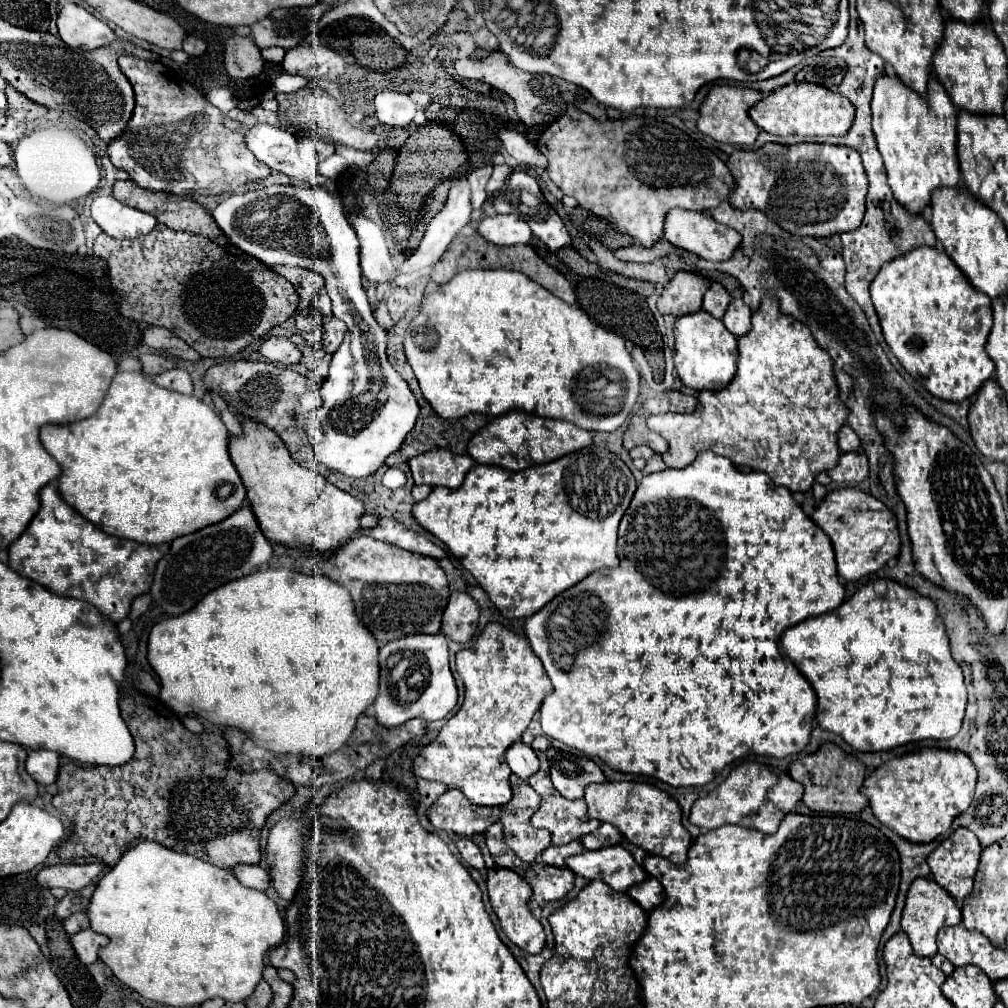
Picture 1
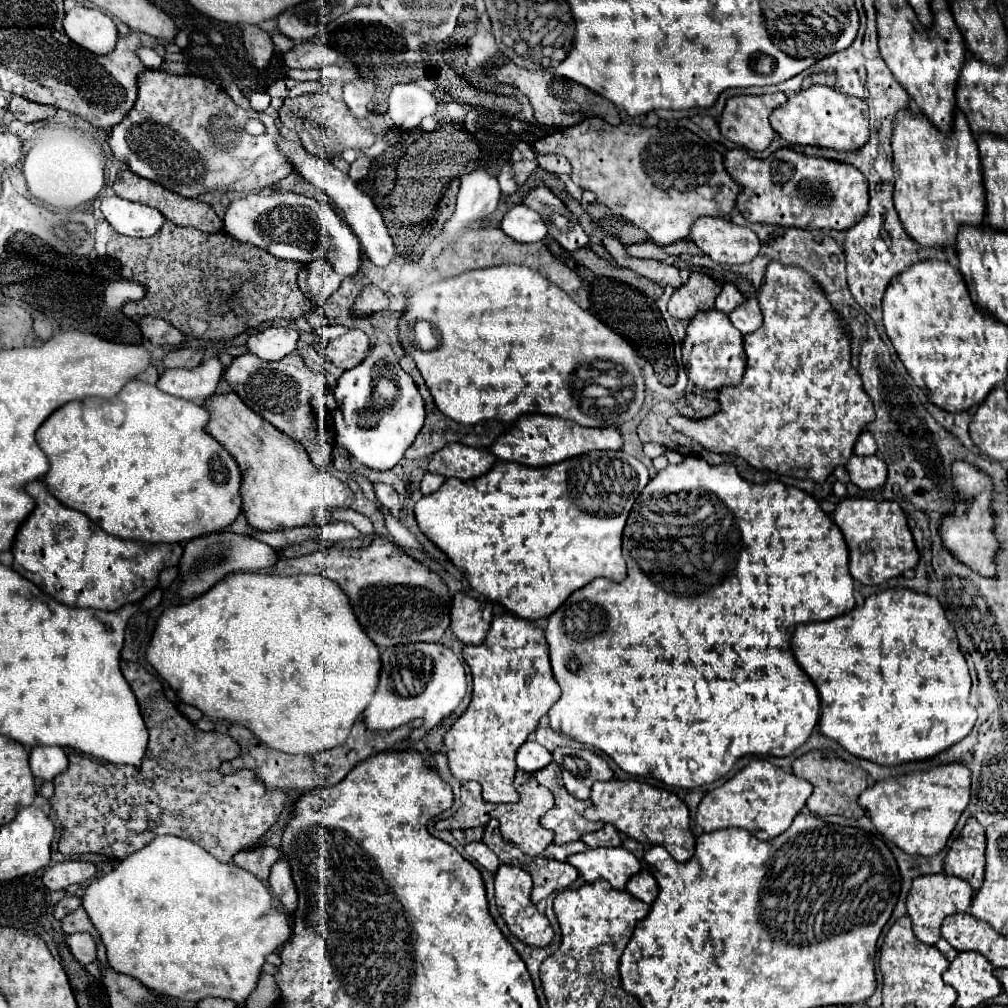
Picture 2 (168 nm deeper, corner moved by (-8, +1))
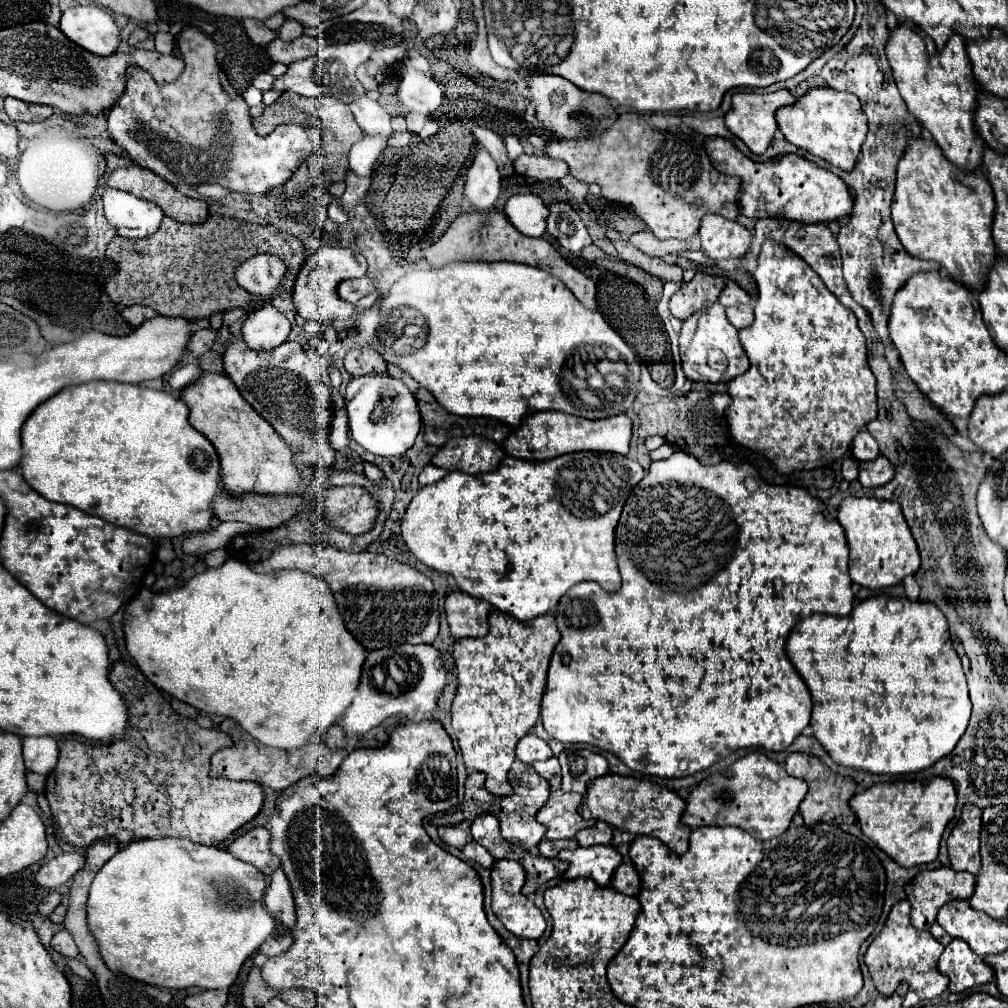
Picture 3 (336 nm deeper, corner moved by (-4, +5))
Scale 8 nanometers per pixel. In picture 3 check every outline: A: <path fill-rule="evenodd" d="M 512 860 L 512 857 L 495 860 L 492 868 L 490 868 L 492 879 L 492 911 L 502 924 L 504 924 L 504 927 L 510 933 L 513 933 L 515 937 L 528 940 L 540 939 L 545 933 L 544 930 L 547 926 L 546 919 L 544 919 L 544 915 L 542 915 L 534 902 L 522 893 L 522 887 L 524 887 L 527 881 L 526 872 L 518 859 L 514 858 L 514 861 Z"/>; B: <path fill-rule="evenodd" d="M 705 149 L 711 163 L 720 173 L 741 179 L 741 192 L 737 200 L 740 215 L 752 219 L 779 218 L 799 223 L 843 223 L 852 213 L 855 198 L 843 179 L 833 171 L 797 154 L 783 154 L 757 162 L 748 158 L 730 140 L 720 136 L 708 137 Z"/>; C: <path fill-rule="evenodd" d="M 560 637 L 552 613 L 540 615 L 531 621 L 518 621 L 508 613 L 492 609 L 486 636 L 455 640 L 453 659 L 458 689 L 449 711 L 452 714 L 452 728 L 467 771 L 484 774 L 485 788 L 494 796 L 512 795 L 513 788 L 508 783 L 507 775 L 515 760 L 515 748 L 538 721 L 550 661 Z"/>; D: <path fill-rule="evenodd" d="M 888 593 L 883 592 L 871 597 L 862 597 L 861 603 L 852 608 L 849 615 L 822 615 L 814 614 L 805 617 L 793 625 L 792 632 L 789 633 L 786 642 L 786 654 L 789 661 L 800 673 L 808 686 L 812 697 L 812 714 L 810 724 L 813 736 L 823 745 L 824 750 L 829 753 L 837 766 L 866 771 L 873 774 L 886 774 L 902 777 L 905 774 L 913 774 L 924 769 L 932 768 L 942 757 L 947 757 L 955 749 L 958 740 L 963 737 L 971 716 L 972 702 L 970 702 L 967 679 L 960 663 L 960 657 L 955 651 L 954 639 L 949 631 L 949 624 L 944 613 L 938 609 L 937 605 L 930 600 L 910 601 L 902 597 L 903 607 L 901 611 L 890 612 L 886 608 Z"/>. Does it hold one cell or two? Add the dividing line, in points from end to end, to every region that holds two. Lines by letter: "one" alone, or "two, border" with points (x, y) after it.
A: one
B: one
C: one
D: one

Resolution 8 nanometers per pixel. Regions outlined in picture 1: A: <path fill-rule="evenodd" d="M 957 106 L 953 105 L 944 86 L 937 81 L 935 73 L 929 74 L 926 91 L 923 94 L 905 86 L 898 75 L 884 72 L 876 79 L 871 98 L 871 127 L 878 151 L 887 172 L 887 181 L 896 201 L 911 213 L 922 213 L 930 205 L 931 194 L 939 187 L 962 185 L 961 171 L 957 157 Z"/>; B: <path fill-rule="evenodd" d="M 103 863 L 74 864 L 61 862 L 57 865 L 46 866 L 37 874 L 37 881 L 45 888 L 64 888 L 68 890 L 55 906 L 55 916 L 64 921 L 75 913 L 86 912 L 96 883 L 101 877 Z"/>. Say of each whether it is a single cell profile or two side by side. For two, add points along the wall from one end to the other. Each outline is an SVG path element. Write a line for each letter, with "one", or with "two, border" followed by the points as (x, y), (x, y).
A: one
B: two, border (95, 884), (91, 882), (77, 890), (68, 891)

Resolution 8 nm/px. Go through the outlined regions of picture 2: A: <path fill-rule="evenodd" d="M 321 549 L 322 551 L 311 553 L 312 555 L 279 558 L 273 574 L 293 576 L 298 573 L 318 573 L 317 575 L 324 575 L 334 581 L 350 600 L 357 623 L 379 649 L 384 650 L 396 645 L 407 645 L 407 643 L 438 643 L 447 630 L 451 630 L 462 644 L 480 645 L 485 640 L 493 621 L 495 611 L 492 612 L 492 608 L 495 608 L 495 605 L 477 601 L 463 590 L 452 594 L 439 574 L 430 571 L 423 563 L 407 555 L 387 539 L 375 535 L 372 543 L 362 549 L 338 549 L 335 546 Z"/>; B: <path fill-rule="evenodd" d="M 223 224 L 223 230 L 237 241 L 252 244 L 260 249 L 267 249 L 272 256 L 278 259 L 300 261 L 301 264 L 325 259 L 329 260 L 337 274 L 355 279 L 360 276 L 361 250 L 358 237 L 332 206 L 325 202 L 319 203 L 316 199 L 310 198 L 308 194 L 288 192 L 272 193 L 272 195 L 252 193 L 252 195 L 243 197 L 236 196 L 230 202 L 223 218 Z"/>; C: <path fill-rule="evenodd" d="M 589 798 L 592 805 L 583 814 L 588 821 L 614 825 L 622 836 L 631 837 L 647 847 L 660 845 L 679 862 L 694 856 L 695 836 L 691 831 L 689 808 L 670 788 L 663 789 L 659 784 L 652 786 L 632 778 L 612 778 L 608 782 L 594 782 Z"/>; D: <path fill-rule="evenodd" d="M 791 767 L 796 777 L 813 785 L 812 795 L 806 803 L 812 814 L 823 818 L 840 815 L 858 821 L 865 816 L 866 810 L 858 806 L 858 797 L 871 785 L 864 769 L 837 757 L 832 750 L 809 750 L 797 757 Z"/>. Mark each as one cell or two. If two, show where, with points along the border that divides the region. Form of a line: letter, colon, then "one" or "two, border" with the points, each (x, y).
A: two, border (452, 594), (449, 609), (449, 629)
B: one
C: one
D: one

